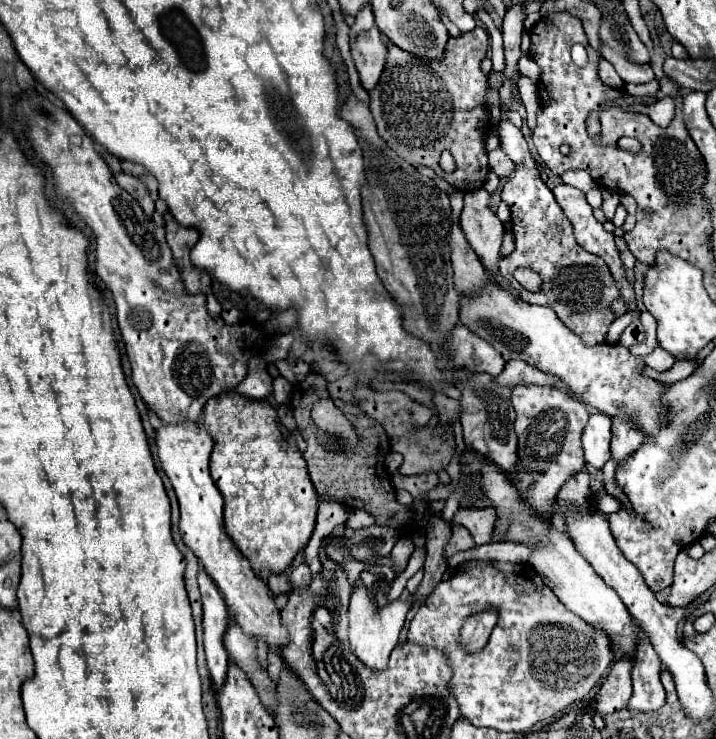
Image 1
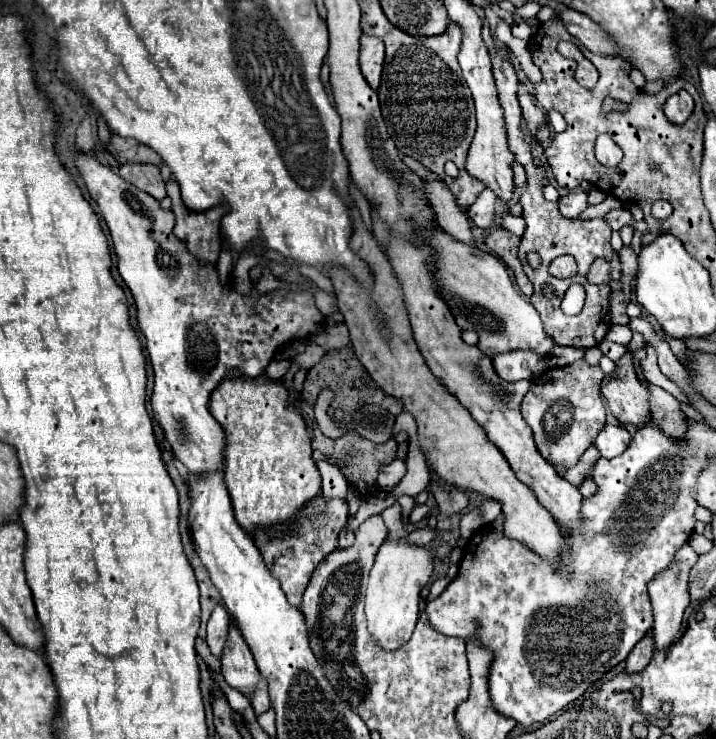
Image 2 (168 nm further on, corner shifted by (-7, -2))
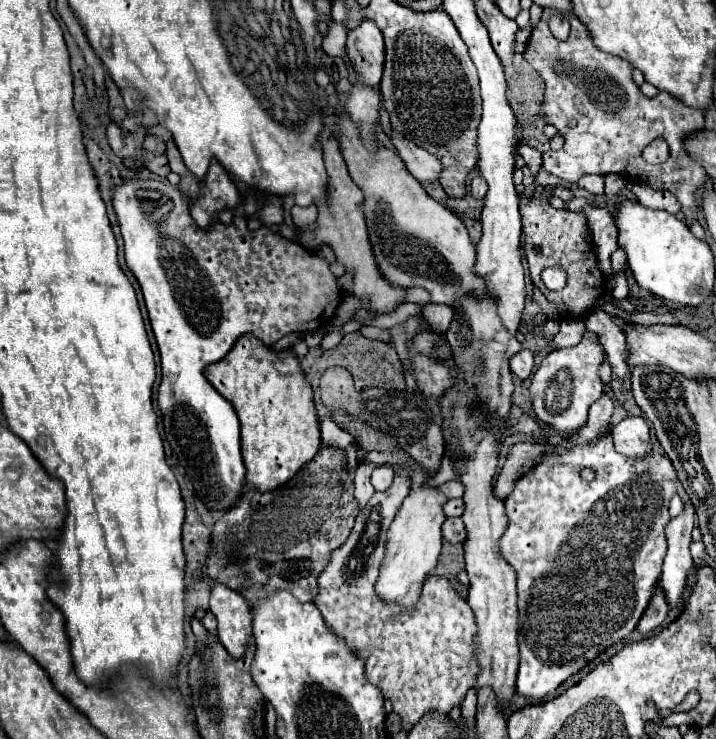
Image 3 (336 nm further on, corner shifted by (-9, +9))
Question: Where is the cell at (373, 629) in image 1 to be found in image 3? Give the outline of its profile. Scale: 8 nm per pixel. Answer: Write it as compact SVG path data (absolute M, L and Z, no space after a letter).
M416 468L412 472L412 488L410 494L404 498L402 508L396 514L396 520L388 528L388 540L386 540L386 556L380 566L380 576L376 580L376 594L386 604L396 604L404 608L414 608L424 580L434 572L442 548L442 534L440 526L446 520L442 512L442 504L448 500L444 494L440 494L436 488L422 488L422 484L428 480L428 472L422 468Z

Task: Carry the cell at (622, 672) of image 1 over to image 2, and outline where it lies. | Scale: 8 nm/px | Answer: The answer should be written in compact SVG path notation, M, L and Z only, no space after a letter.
M648 631L642 639L642 643L638 643L638 647L634 647L634 651L628 655L626 659L626 671L628 673L640 673L652 659L654 655L654 637L652 631Z

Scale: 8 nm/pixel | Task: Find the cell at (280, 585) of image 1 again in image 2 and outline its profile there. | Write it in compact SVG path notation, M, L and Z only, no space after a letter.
M322 493L316 495L316 499L308 501L294 517L292 521L284 521L282 525L272 525L264 529L254 529L252 539L262 553L264 565L268 571L280 581L282 591L286 593L288 601L294 607L300 607L302 593L310 581L312 571L316 565L334 549L338 549L338 533L346 525L348 519L348 505L344 499L324 499Z

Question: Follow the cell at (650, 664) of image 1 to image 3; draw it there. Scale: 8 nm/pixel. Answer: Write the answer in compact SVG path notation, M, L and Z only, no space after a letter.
M684 506L684 512L670 520L666 526L666 538L668 538L668 552L662 564L660 574L660 588L666 596L668 606L676 606L686 590L686 580L690 570L694 568L692 556L690 556L690 544L692 544L692 528L696 524L694 506Z

